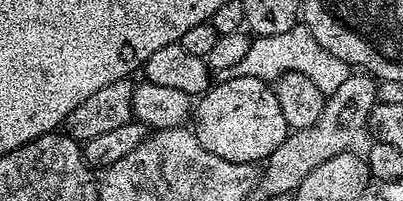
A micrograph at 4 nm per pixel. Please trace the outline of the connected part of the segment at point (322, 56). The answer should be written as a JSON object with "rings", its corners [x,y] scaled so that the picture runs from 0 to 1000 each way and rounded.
{"rings":[[[744,109],[727,149],[707,149],[707,169],[667,169],[665,179],[633,179],[623,204],[615,264],[588,328],[578,328],[573,378],[625,378],[640,398],[680,408],[697,368],[734,358],[757,368],[806,468],[826,463],[836,428],[849,428],[876,368],[871,323],[836,289],[836,269],[816,269],[787,189],[762,139],[762,124]]]}

